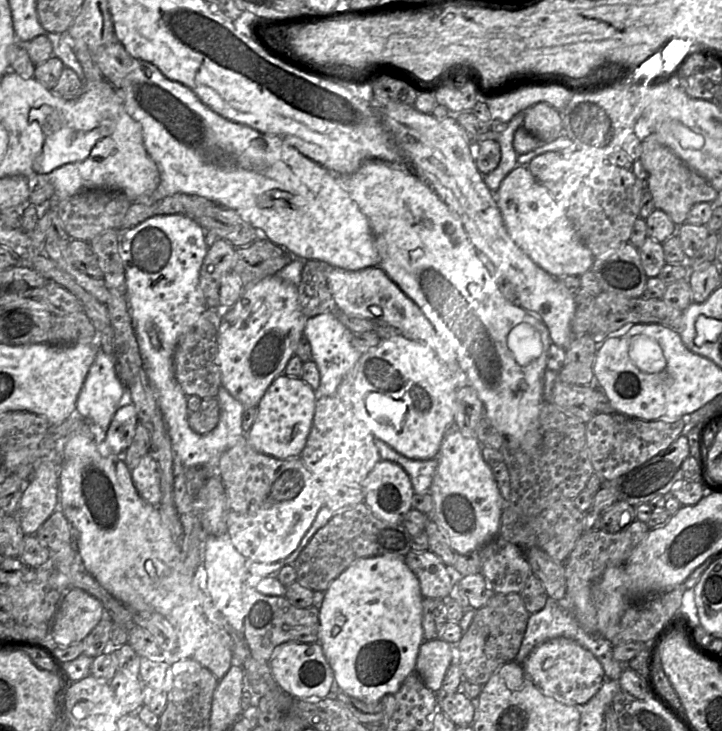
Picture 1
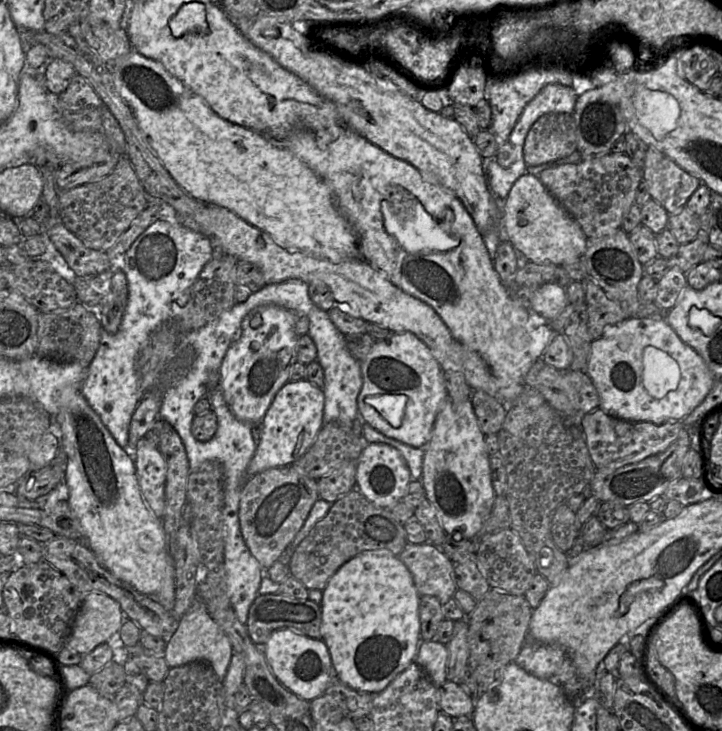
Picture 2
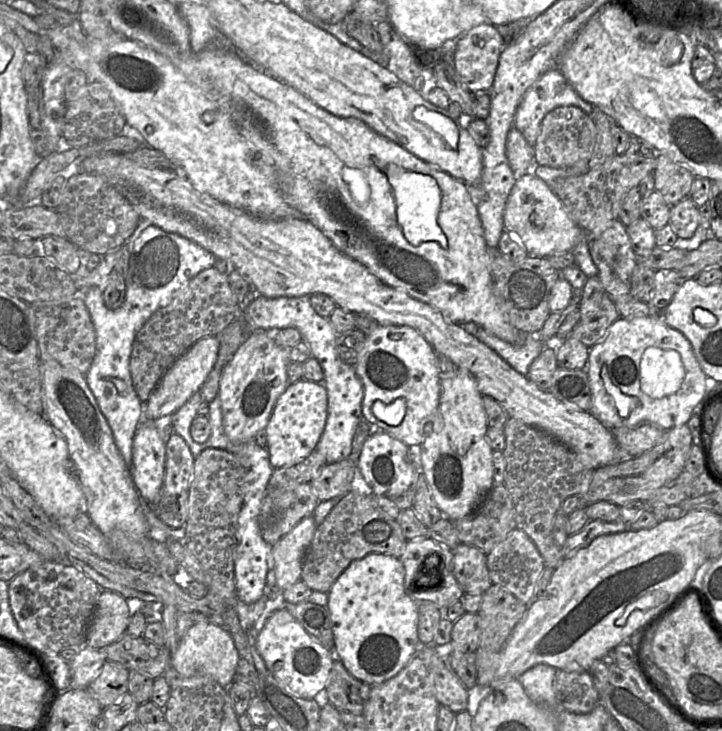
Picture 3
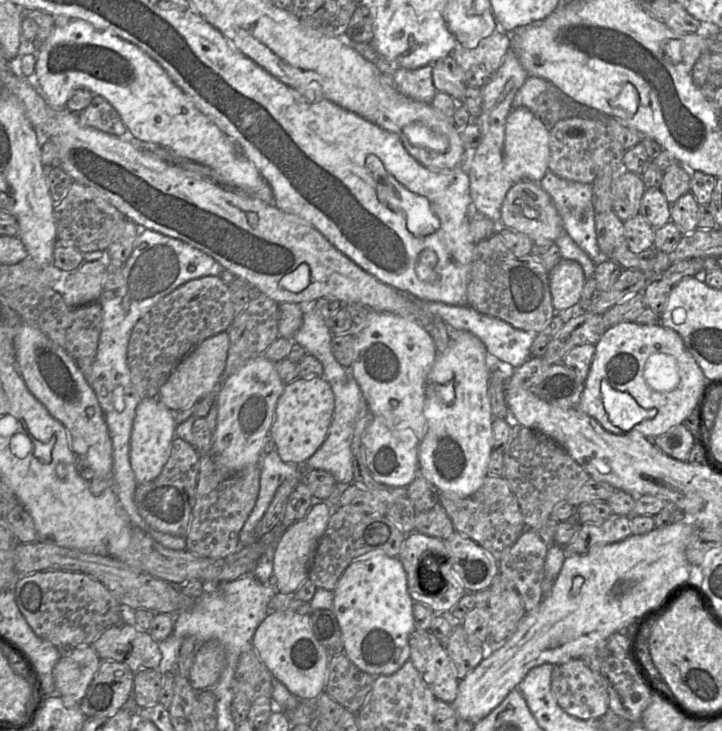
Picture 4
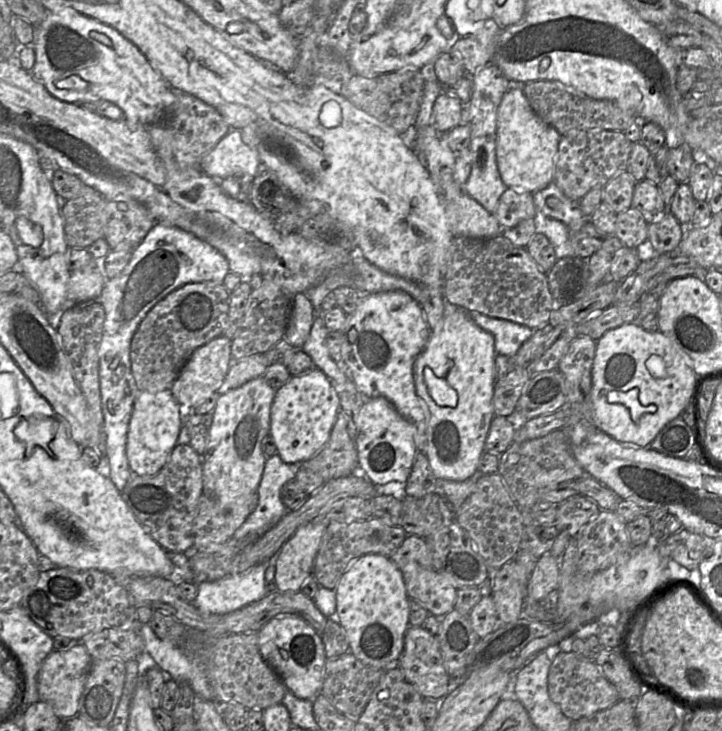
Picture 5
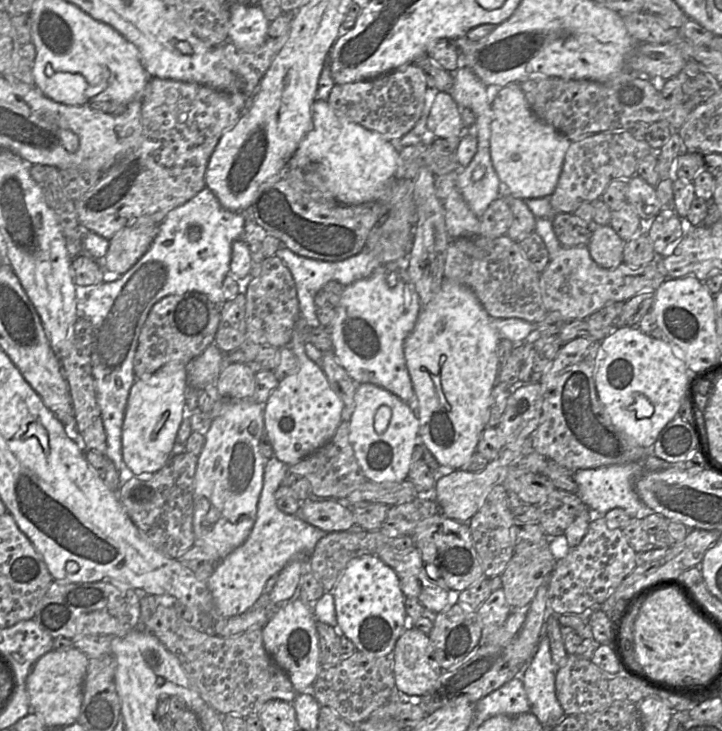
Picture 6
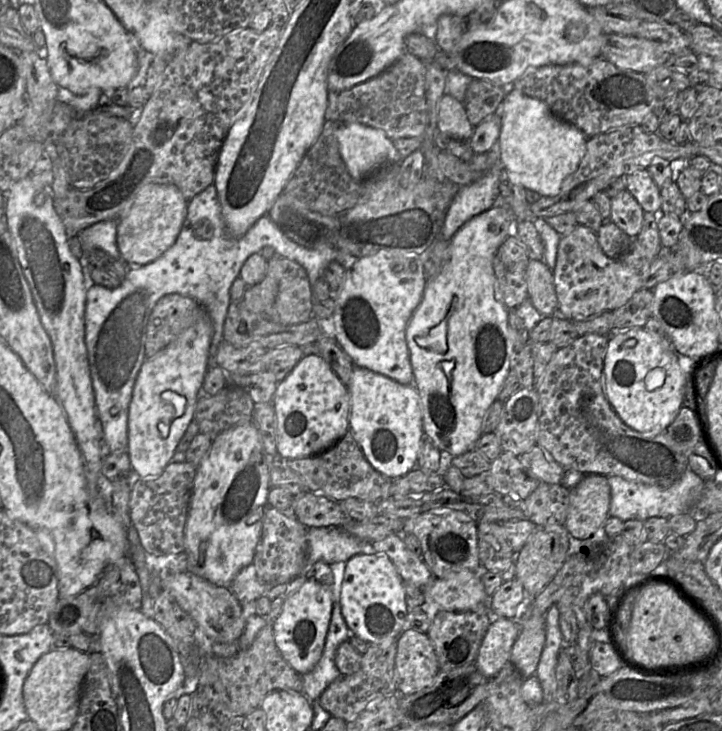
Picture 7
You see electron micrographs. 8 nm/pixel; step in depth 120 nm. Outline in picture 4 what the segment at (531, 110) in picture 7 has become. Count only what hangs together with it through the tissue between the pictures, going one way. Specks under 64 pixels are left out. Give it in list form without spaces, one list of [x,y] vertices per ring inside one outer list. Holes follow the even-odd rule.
[[[515,107],[507,117],[503,151],[504,169],[514,183],[532,181],[539,183],[549,171],[549,127],[525,107]]]

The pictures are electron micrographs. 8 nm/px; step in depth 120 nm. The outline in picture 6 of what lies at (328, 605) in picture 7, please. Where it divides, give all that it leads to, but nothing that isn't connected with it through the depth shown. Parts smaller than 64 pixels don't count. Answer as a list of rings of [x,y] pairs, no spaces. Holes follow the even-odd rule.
[[[297,598],[278,606],[267,624],[262,628],[265,650],[288,675],[298,694],[312,694],[312,687],[322,668],[316,622],[312,607]]]

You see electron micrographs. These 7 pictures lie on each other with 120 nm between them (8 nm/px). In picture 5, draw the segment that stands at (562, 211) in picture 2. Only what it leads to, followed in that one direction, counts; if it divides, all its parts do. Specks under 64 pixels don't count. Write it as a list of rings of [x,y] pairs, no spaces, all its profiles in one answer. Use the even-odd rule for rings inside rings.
[[[507,188],[501,195],[493,214],[502,229],[512,228],[526,219],[537,218],[533,193]]]

